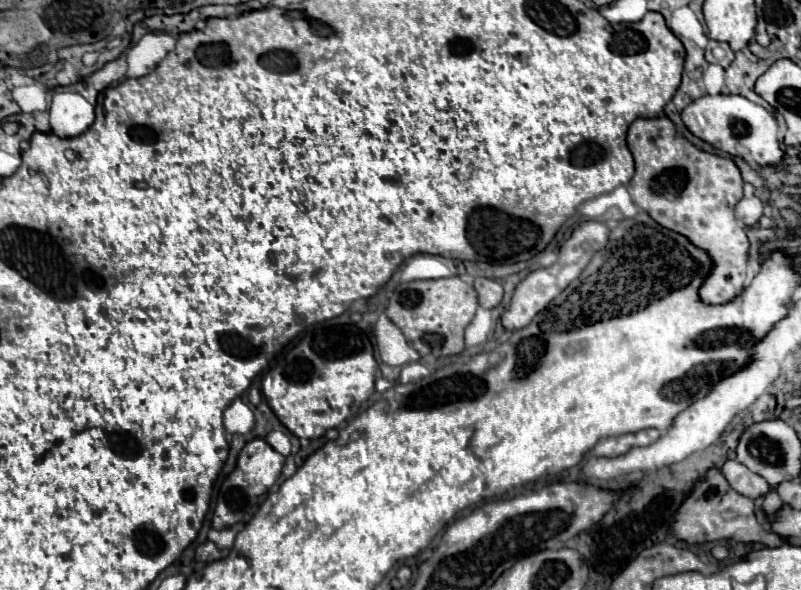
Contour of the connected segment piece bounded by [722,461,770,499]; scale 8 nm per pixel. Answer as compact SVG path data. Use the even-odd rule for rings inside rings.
M726 461L722 473L726 475L730 487L744 497L756 499L760 495L766 495L770 489L770 487L766 487L766 481L760 475L752 473L748 467L744 467L738 461Z

